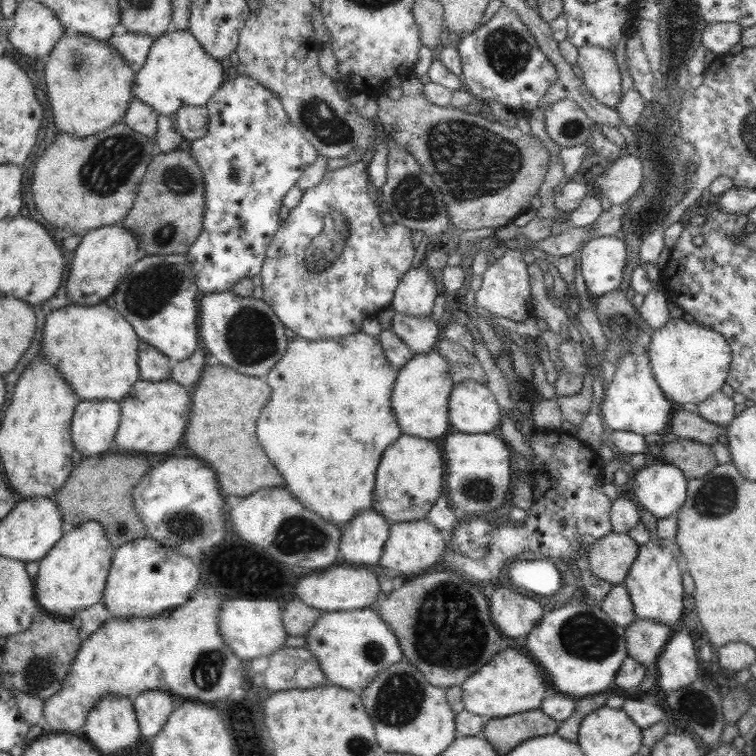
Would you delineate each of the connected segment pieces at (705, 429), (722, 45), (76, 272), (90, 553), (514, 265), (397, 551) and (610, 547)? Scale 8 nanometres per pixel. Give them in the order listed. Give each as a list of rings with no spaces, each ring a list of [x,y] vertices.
[[[681,407],[674,410],[669,427],[678,439],[689,438],[706,445],[718,442],[718,436],[722,436],[727,431],[727,426],[712,424],[697,412],[690,412]]]
[[[705,23],[701,43],[707,51],[722,56],[731,51],[742,40],[742,27],[736,23]]]
[[[121,222],[88,231],[74,249],[70,274],[66,282],[68,300],[74,305],[88,306],[107,302],[121,280],[139,262],[141,250],[134,235]]]
[[[96,520],[82,522],[78,526],[66,529],[64,536],[52,546],[48,554],[39,560],[37,578],[33,580],[34,594],[42,611],[54,616],[75,618],[76,614],[83,609],[88,609],[103,601],[103,592],[106,586],[111,560],[115,549],[106,537],[106,530]]]
[[[507,248],[502,258],[490,264],[482,275],[480,289],[475,292],[474,305],[488,317],[497,315],[516,322],[524,322],[534,315],[530,277],[528,277],[528,266],[522,260],[523,254],[524,250],[520,248]]]
[[[425,518],[412,522],[394,522],[390,525],[389,536],[378,563],[389,570],[396,570],[404,578],[412,578],[420,576],[422,570],[430,570],[434,564],[438,564],[444,558],[448,546],[449,536],[436,529]]]
[[[610,532],[588,546],[587,552],[592,574],[616,585],[626,578],[639,553],[639,546],[627,533]]]

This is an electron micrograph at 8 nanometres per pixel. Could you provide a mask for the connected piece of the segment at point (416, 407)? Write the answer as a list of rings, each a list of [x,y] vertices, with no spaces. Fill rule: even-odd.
[[[437,348],[414,355],[398,370],[391,394],[394,418],[403,434],[438,440],[448,430],[448,395],[453,387],[448,369],[448,357],[442,356]]]

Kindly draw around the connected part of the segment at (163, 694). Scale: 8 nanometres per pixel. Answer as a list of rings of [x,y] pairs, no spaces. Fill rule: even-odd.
[[[145,690],[132,698],[139,729],[144,738],[156,736],[175,707],[172,705],[172,695],[167,690]]]

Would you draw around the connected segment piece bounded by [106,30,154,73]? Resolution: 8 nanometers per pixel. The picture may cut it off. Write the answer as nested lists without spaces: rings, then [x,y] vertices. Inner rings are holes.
[[[120,30],[112,35],[107,41],[116,52],[124,57],[124,61],[137,73],[148,58],[154,38],[148,35],[138,35]]]

